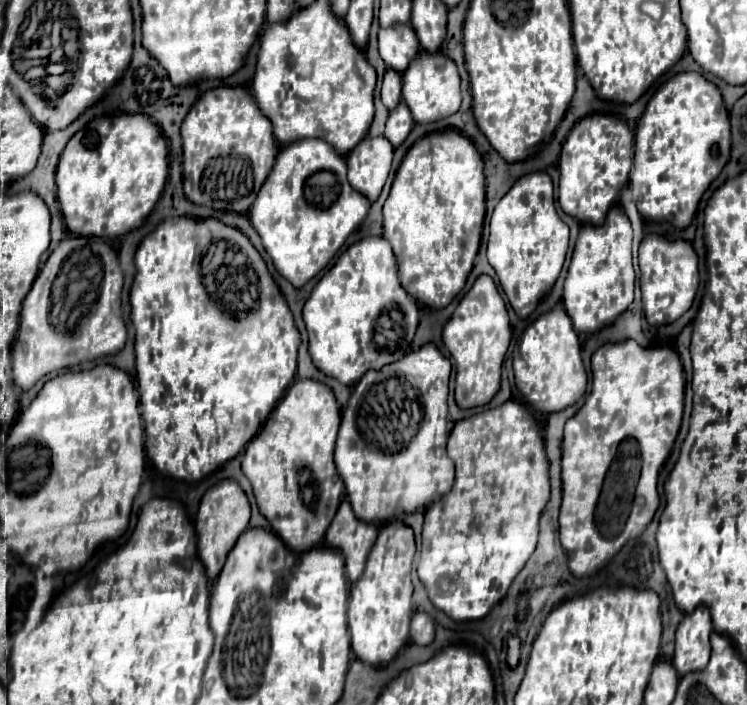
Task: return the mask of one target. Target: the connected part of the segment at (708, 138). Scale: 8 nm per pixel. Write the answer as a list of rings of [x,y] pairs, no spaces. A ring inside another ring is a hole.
[[[680,72],[668,80],[648,102],[636,126],[634,166],[630,172],[630,190],[638,212],[646,220],[670,222],[676,228],[686,228],[698,208],[698,202],[710,182],[722,172],[730,158],[730,122],[720,90],[702,78],[698,72]]]

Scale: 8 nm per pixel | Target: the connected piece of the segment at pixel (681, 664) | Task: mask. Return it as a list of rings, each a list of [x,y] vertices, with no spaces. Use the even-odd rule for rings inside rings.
[[[698,606],[682,618],[676,628],[676,652],[672,658],[672,664],[680,676],[690,670],[706,668],[710,658],[710,632],[712,620],[706,606]]]

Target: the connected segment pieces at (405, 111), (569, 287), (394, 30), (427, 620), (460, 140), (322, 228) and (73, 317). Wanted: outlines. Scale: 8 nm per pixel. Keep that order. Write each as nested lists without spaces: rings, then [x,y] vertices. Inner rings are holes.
[[[400,102],[388,116],[384,136],[392,142],[394,148],[398,148],[406,140],[412,126],[414,126],[414,118],[410,114],[410,108],[406,106],[406,102]]]
[[[620,206],[610,208],[604,224],[584,224],[580,228],[568,276],[564,282],[562,302],[578,332],[596,332],[612,324],[634,300],[634,268],[632,268],[632,224]]]
[[[394,24],[388,28],[380,28],[378,50],[386,66],[404,72],[406,66],[410,64],[410,58],[418,54],[420,42],[410,24]]]
[[[416,612],[410,622],[410,640],[414,644],[426,646],[434,640],[434,622],[426,612]]]
[[[444,130],[444,132],[430,132],[426,136],[422,136],[404,156],[398,172],[396,172],[396,178],[392,182],[392,190],[390,190],[390,196],[388,200],[384,202],[384,238],[392,244],[394,252],[396,252],[396,258],[398,258],[398,268],[400,268],[400,282],[402,286],[408,290],[410,296],[414,296],[418,302],[430,306],[430,308],[444,308],[452,302],[452,298],[464,288],[466,284],[466,276],[470,274],[472,270],[472,264],[474,264],[474,258],[476,258],[476,252],[478,252],[478,246],[480,246],[480,236],[482,236],[482,224],[484,224],[484,212],[486,212],[486,206],[484,206],[484,162],[482,162],[482,156],[480,152],[476,150],[476,146],[472,144],[472,140],[468,136],[464,136],[462,132],[458,130]]]
[[[302,138],[292,144],[284,144],[276,156],[276,164],[262,184],[248,218],[254,230],[260,234],[266,252],[270,254],[276,270],[296,288],[302,288],[334,258],[338,248],[344,244],[348,234],[362,224],[370,208],[370,200],[358,194],[346,178],[346,160],[322,138]]]
[[[70,236],[62,240],[48,256],[24,300],[20,330],[12,348],[14,384],[20,390],[30,390],[48,372],[122,350],[126,326],[122,322],[120,292],[122,270],[110,244],[102,238]]]

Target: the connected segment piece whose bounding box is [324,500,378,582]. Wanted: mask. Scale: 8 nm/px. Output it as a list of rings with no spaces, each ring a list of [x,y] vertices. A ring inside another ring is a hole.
[[[342,500],[338,514],[326,530],[324,544],[330,548],[338,548],[346,558],[346,574],[350,582],[358,580],[362,574],[362,566],[370,548],[374,546],[378,536],[378,528],[374,524],[362,522],[350,510],[350,502]]]

